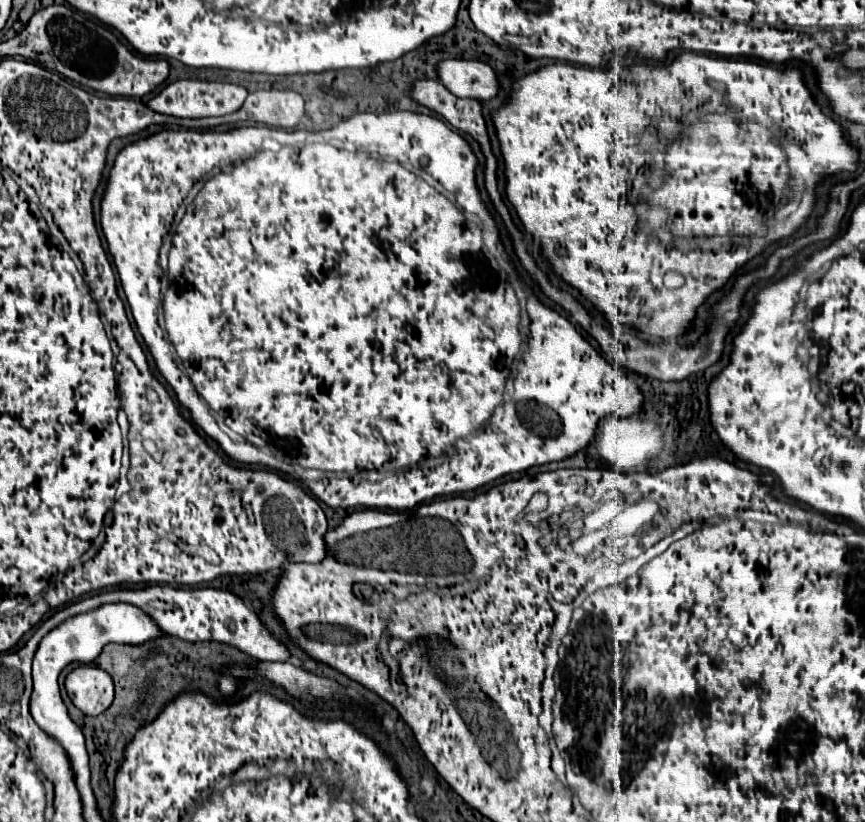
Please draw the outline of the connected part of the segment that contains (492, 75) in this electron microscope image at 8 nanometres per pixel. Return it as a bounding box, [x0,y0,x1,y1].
[439,60,501,100]

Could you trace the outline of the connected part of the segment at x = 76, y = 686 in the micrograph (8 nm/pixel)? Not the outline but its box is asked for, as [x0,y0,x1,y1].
[65,666,113,716]

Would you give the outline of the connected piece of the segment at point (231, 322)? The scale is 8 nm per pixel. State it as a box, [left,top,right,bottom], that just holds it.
[92,110,645,512]

